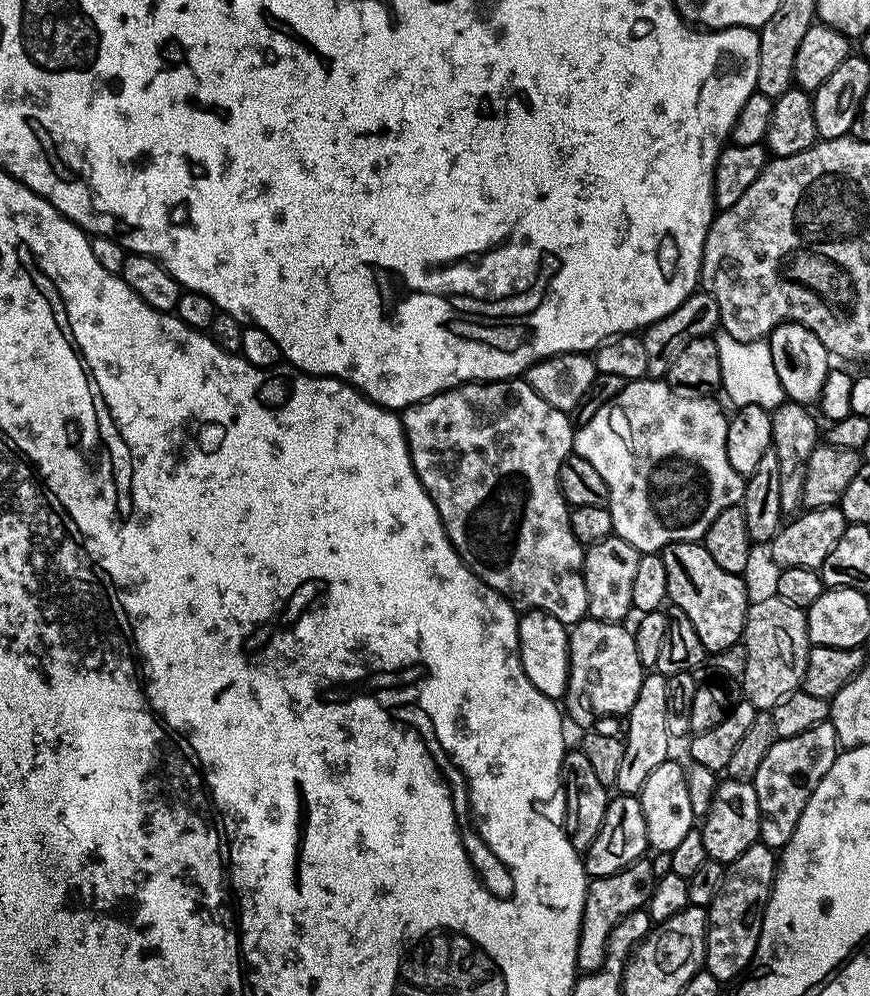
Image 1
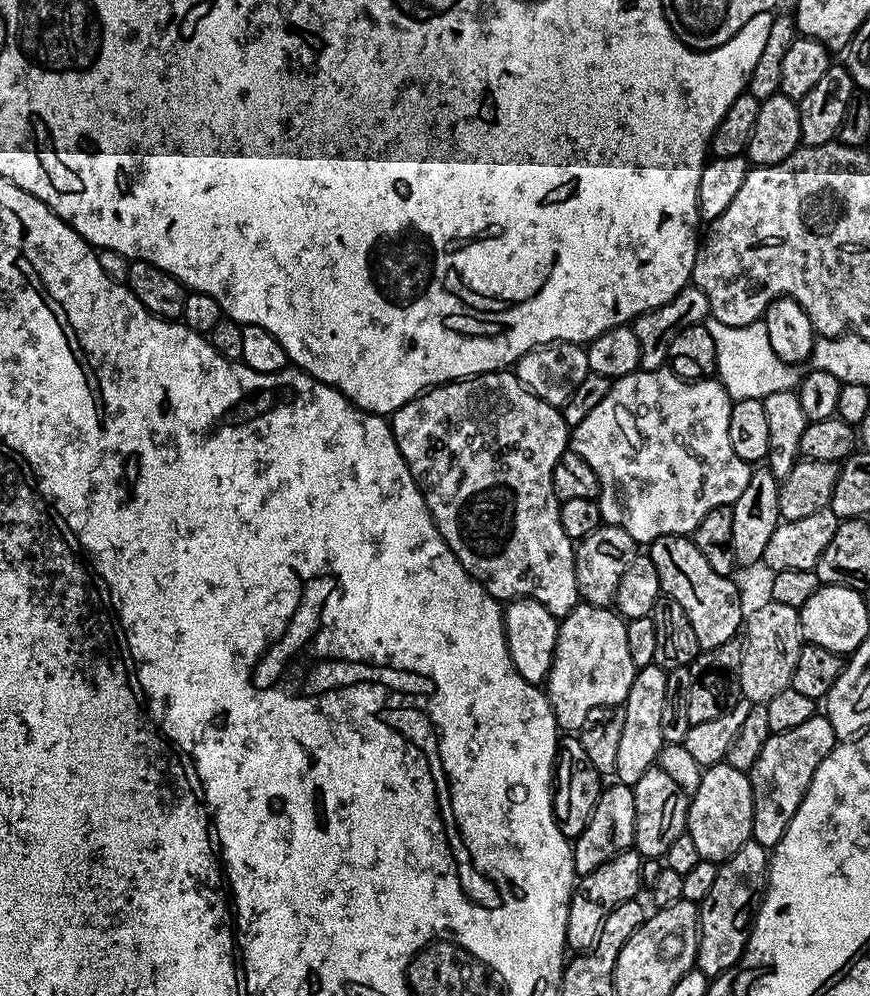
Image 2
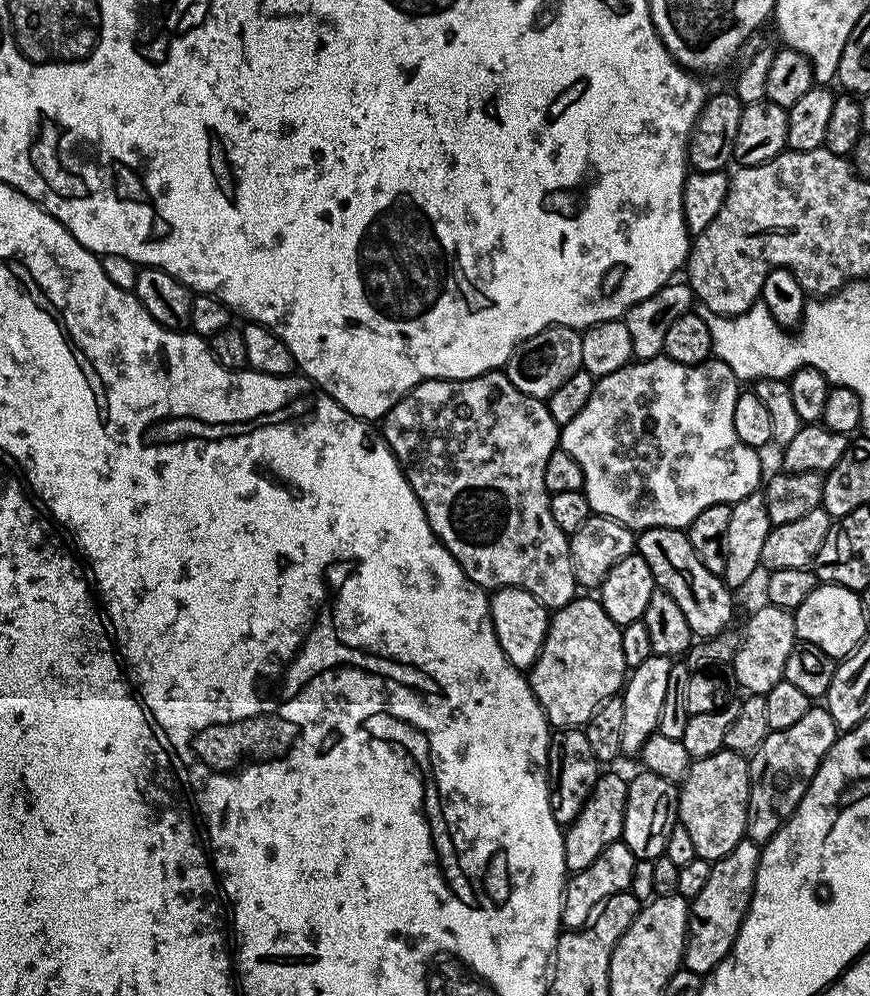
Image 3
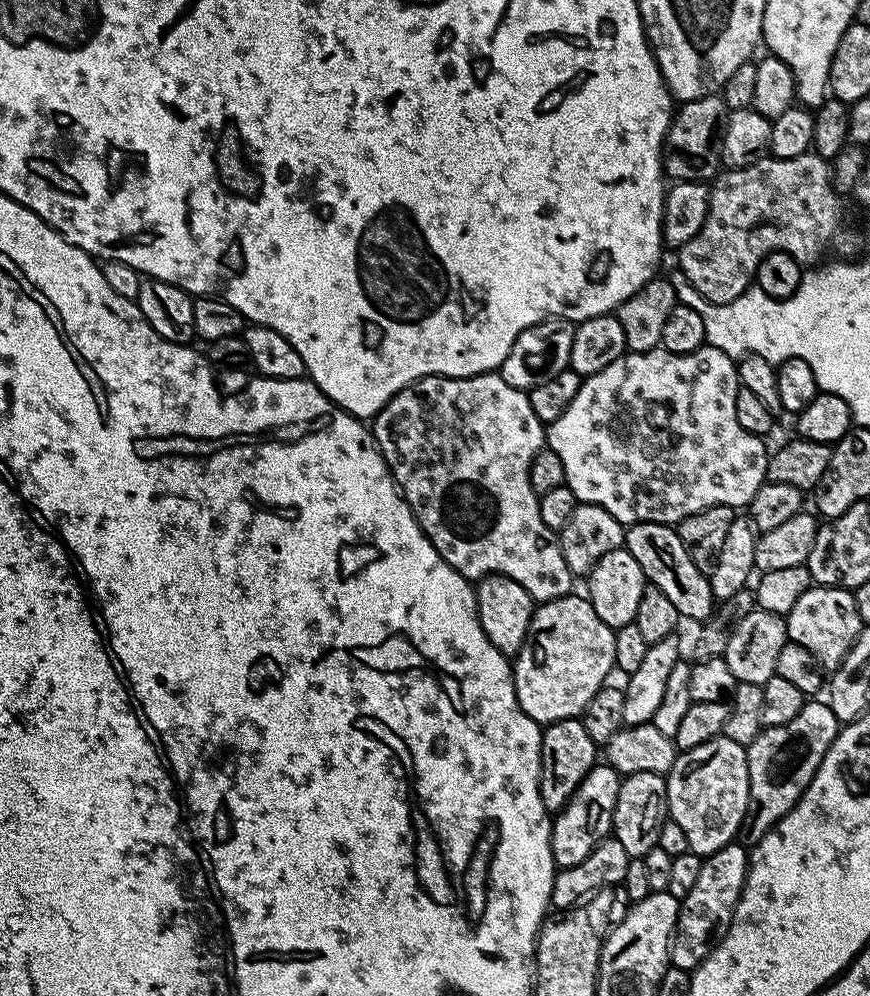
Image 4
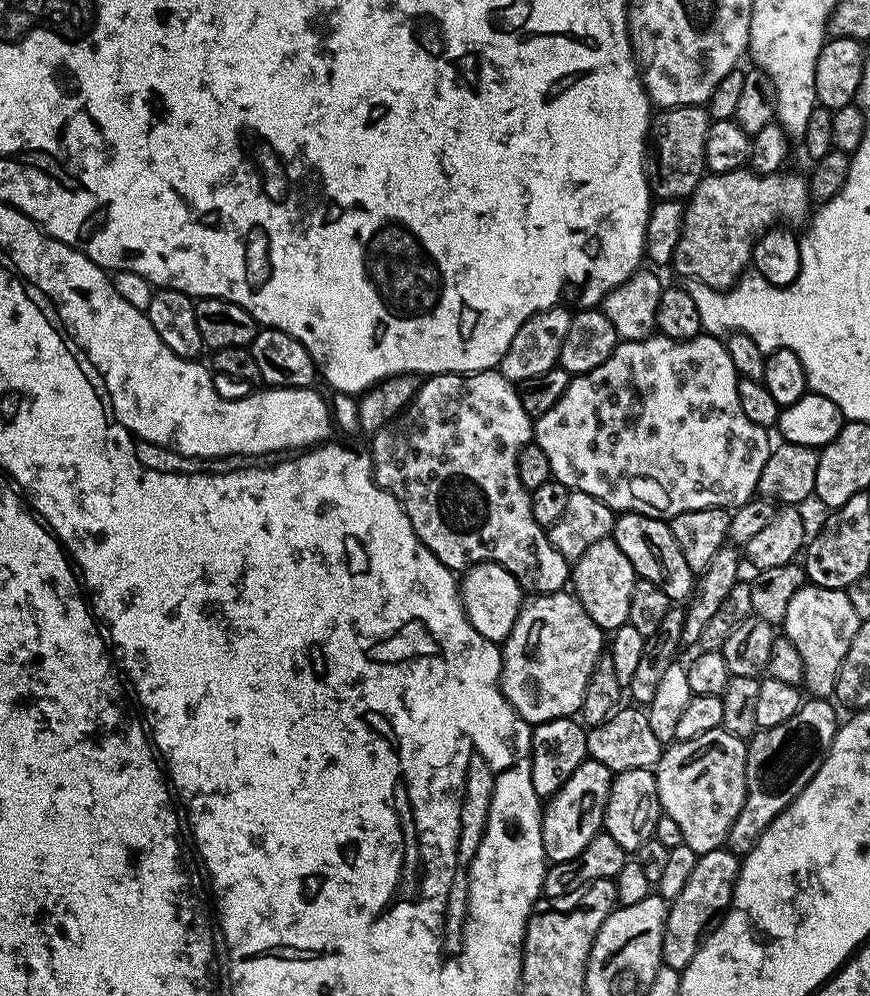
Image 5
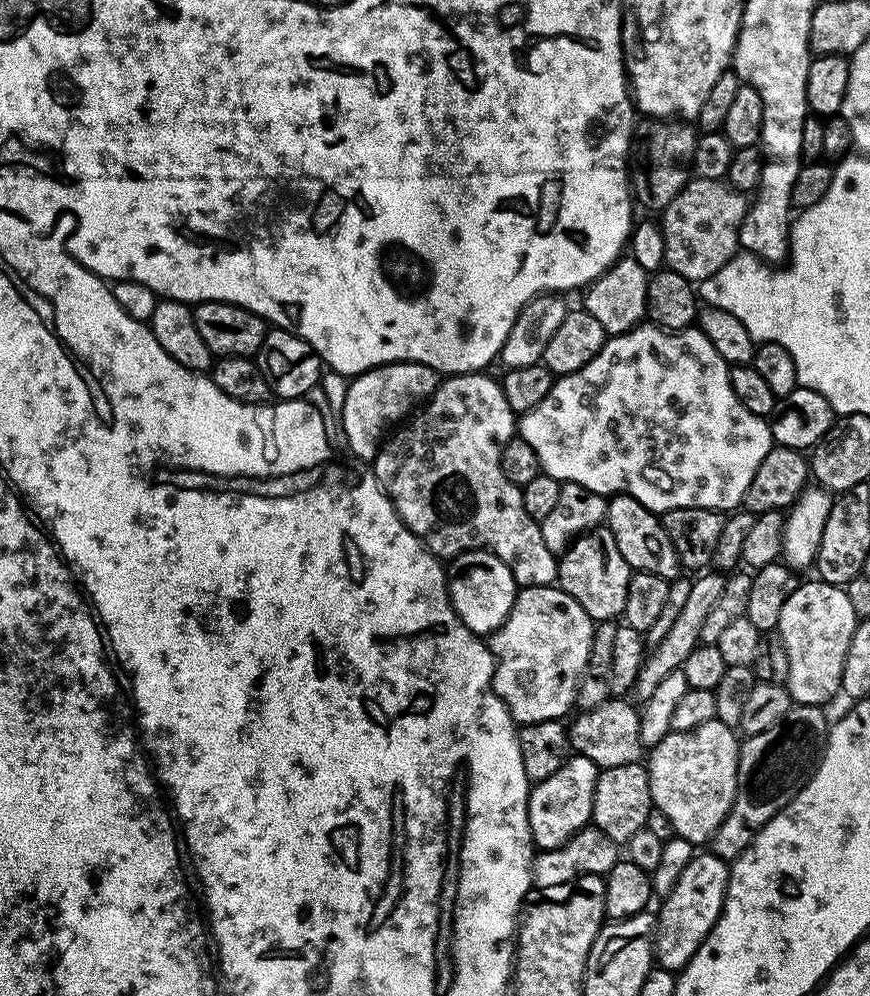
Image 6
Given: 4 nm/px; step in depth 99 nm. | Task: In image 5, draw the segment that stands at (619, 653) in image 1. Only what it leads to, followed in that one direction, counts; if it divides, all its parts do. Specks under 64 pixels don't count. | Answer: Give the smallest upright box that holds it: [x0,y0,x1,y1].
[500,590,605,726]

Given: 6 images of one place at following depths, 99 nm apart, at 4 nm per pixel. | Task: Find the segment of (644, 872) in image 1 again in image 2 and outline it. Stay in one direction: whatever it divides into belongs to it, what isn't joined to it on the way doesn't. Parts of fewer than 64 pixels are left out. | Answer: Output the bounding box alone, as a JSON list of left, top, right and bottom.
[566,850,642,953]

